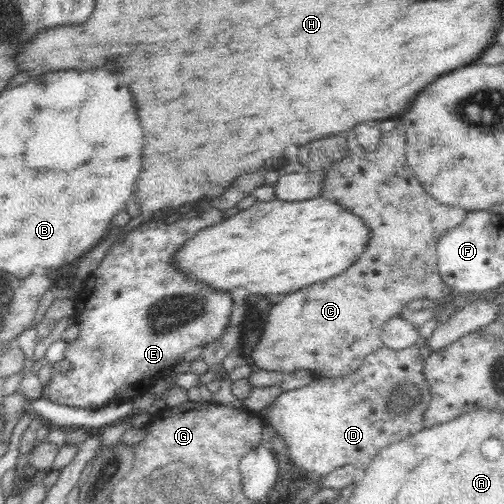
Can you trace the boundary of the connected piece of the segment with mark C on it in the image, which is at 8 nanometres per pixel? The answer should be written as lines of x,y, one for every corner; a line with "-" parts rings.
402,119
396,121
394,130
383,134
377,149
370,152
356,150
325,169
319,196
360,217
367,224
370,240
346,272
326,282
316,282
308,288
284,295
279,303
270,308
268,318
262,326
262,335
250,352
253,370
270,370
283,374
307,370
312,372
313,378
346,376
358,370
362,360
380,348
382,327
390,318
400,316
407,302
414,298
444,300
450,296
450,287
442,280
437,267
437,242
446,231
456,228
466,219
469,212
439,204
423,189
414,176
413,169
407,164
404,123

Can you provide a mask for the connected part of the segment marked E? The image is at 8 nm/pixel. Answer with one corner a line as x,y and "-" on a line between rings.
205,206
199,214
146,221
130,230
122,242
115,241
98,267
84,279
83,287
76,296
74,316
80,330
76,338
65,342
63,358
70,362
70,370
60,372
57,362
54,364
55,372
43,387
43,398
62,406
86,410
98,410
114,400
133,399
163,378
186,352
217,341
228,328
233,305
230,294
216,292
214,288
206,288
204,284
190,280
175,268
173,254
196,232
224,220
224,212

